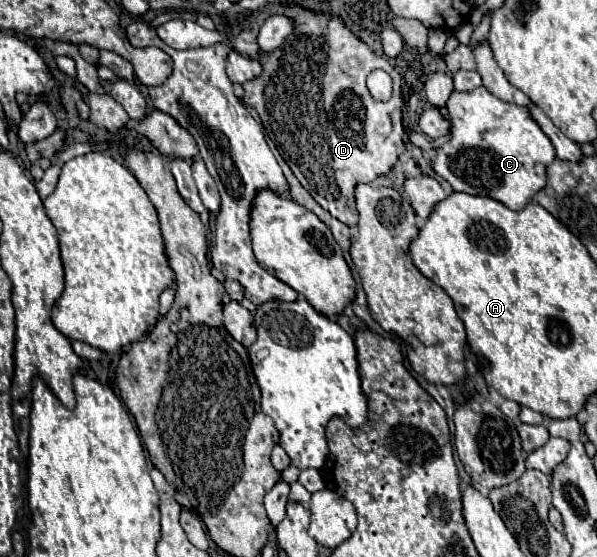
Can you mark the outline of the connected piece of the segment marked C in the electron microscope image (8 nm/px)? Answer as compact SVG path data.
M483 86L475 88L473 92L453 92L447 108L453 122L451 140L437 150L433 170L441 178L445 178L457 192L489 196L503 202L511 210L521 210L531 200L531 196L545 186L545 168L555 160L555 148L551 140L531 120L527 108L503 102Z

